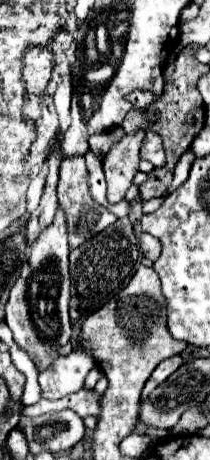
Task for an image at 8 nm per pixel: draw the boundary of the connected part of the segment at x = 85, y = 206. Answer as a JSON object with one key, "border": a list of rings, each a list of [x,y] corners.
{"border":[[[65,157],[65,161],[61,163],[61,177],[59,177],[57,195],[59,195],[59,203],[61,203],[61,207],[65,211],[65,217],[67,217],[69,241],[71,241],[73,249],[117,221],[117,215],[109,213],[107,209],[103,209],[101,205],[97,205],[89,197],[89,193],[87,193],[87,169],[85,169],[85,159],[83,157]]]}

